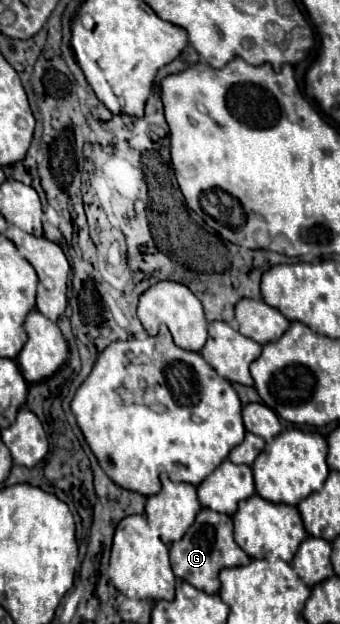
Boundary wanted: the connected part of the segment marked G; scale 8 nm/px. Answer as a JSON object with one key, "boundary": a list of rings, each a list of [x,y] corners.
{"boundary":[[[202,509],[192,523],[192,529],[184,533],[184,537],[170,545],[170,563],[176,577],[188,581],[196,589],[206,593],[218,593],[220,581],[218,573],[222,567],[236,567],[248,565],[250,557],[236,545],[232,533],[232,517],[226,513],[216,513],[212,509]]]}

